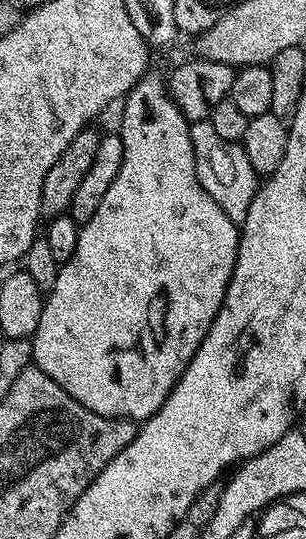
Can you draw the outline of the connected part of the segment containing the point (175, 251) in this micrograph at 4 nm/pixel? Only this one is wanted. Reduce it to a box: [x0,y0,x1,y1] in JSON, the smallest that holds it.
[30,76,240,420]

